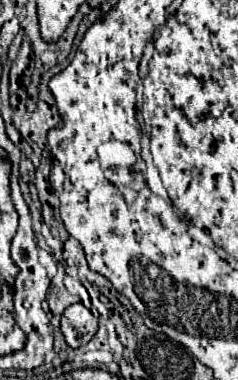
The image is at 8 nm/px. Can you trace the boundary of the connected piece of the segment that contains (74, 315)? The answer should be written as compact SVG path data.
M76 302L64 310L62 334L70 348L80 348L88 344L90 338L96 334L96 330L98 330L98 320L82 302Z

